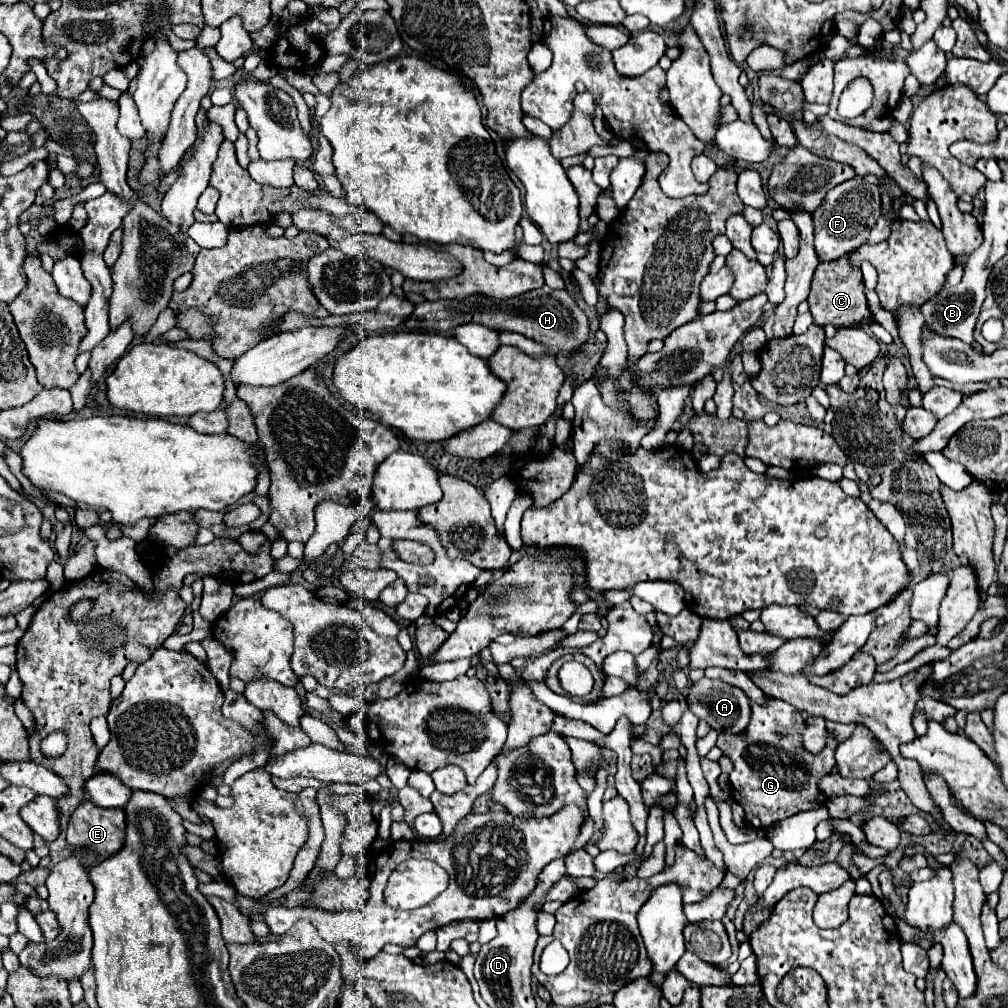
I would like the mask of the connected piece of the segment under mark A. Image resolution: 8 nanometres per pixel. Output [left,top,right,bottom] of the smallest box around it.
[686,679,750,733]

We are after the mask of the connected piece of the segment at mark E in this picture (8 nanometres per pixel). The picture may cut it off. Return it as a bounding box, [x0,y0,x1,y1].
[68,801,124,857]

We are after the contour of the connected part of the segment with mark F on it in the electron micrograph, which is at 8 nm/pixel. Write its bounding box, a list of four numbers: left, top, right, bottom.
[812,177,882,261]

